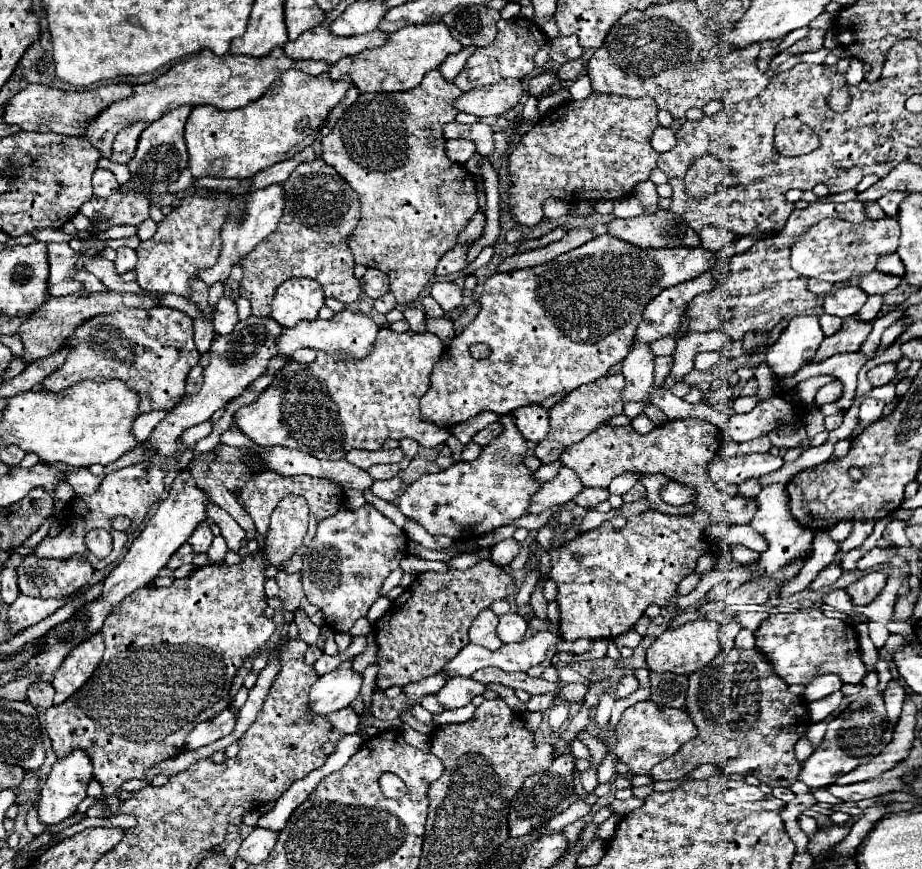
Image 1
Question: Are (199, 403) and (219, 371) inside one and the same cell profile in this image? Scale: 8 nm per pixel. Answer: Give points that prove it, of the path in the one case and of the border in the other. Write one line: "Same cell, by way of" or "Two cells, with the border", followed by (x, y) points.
Same cell, by way of (209, 387)

